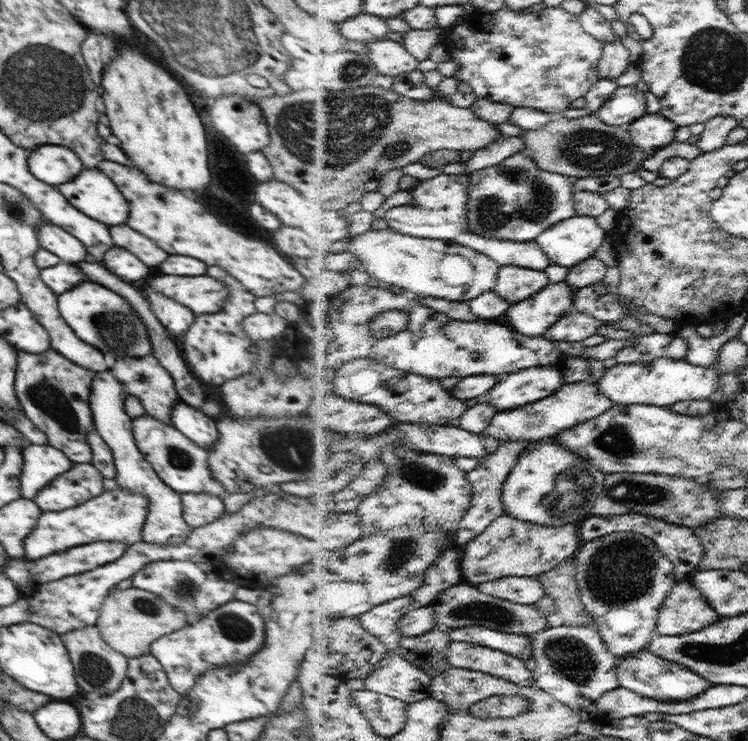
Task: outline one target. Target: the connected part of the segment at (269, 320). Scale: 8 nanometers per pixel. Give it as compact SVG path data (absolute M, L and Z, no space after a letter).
M257 312L244 318L241 325L244 334L256 344L260 340L270 341L278 338L289 323L275 312L272 314Z

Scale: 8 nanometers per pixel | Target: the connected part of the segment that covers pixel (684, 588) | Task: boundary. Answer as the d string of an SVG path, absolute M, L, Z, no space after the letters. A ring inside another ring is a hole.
M692 579L678 582L661 610L658 634L680 636L706 629L721 619Z

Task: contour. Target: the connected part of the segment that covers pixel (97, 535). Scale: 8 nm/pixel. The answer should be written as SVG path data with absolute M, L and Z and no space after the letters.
M118 487L91 498L90 502L86 501L82 506L74 506L70 510L60 510L60 512L44 512L38 520L38 526L24 539L24 557L36 560L54 552L62 552L98 540L125 542L128 546L140 542L147 506L148 501L145 496Z

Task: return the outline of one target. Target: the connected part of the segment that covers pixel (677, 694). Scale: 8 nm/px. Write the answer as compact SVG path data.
M649 648L631 654L627 658L620 658L619 678L623 688L634 690L638 694L647 695L658 701L690 701L704 694L708 688L713 688L712 680L704 678L698 674L698 671L690 670L689 666L680 662L666 660L654 654Z

